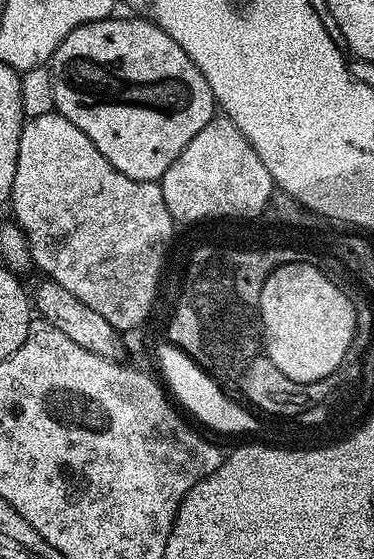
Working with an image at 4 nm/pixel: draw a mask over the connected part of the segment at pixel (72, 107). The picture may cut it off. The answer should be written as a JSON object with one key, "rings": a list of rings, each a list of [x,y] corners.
{"rings":[[[140,17],[97,20],[77,27],[58,46],[51,60],[56,114],[79,125],[87,137],[123,173],[132,179],[159,181],[167,169],[191,145],[191,137],[215,118],[215,100],[203,73],[179,49],[177,42],[163,29]]]}

